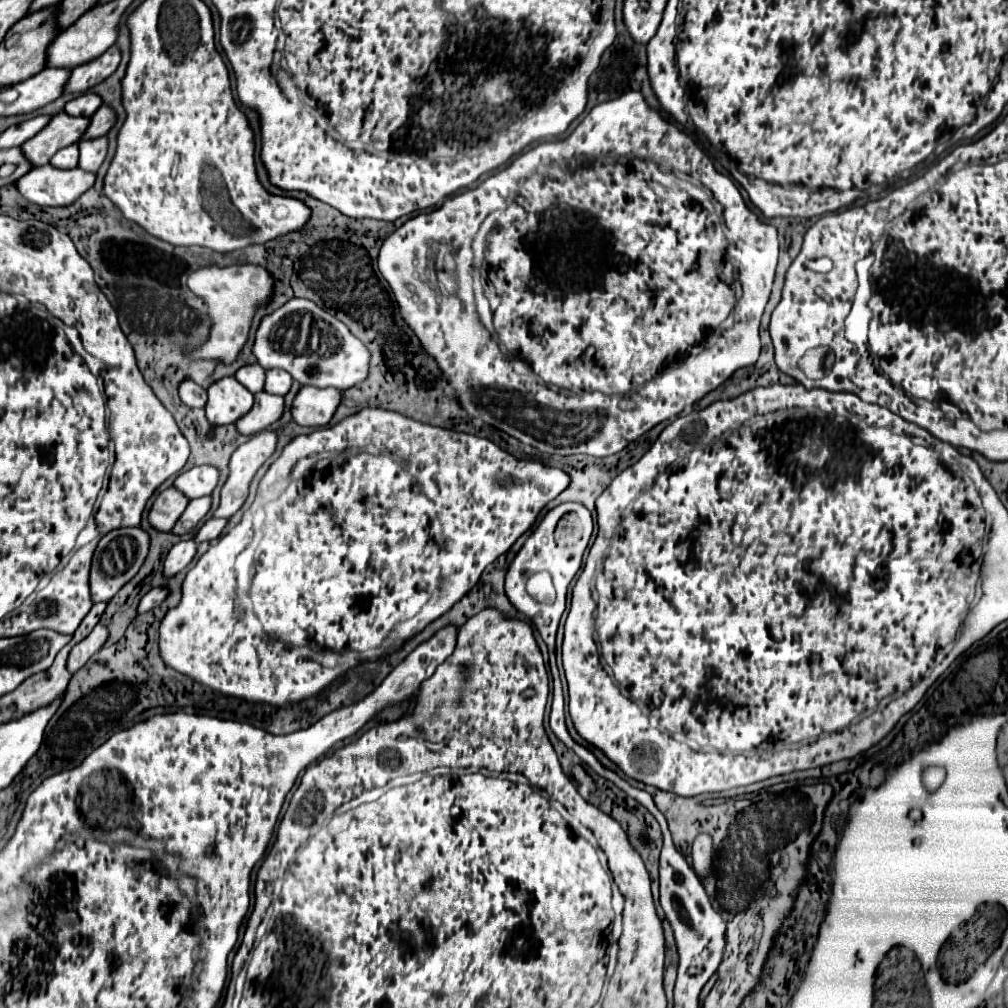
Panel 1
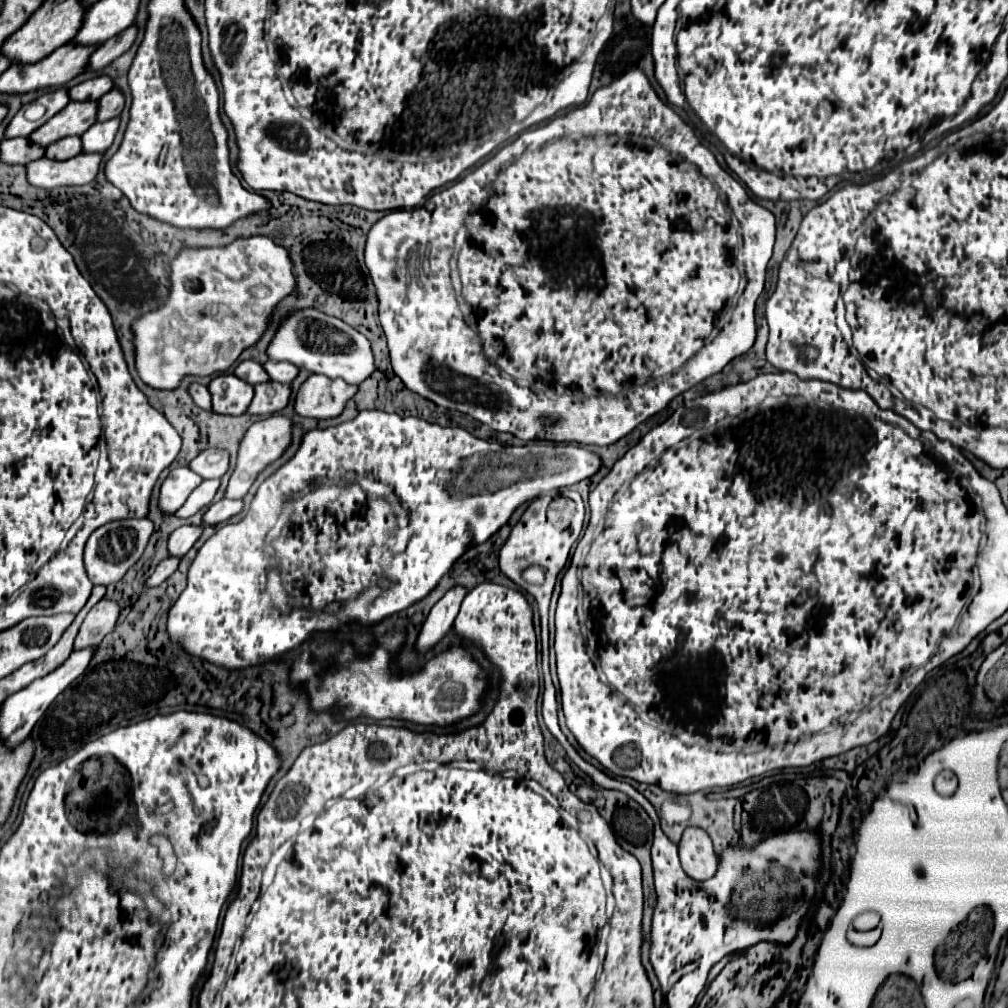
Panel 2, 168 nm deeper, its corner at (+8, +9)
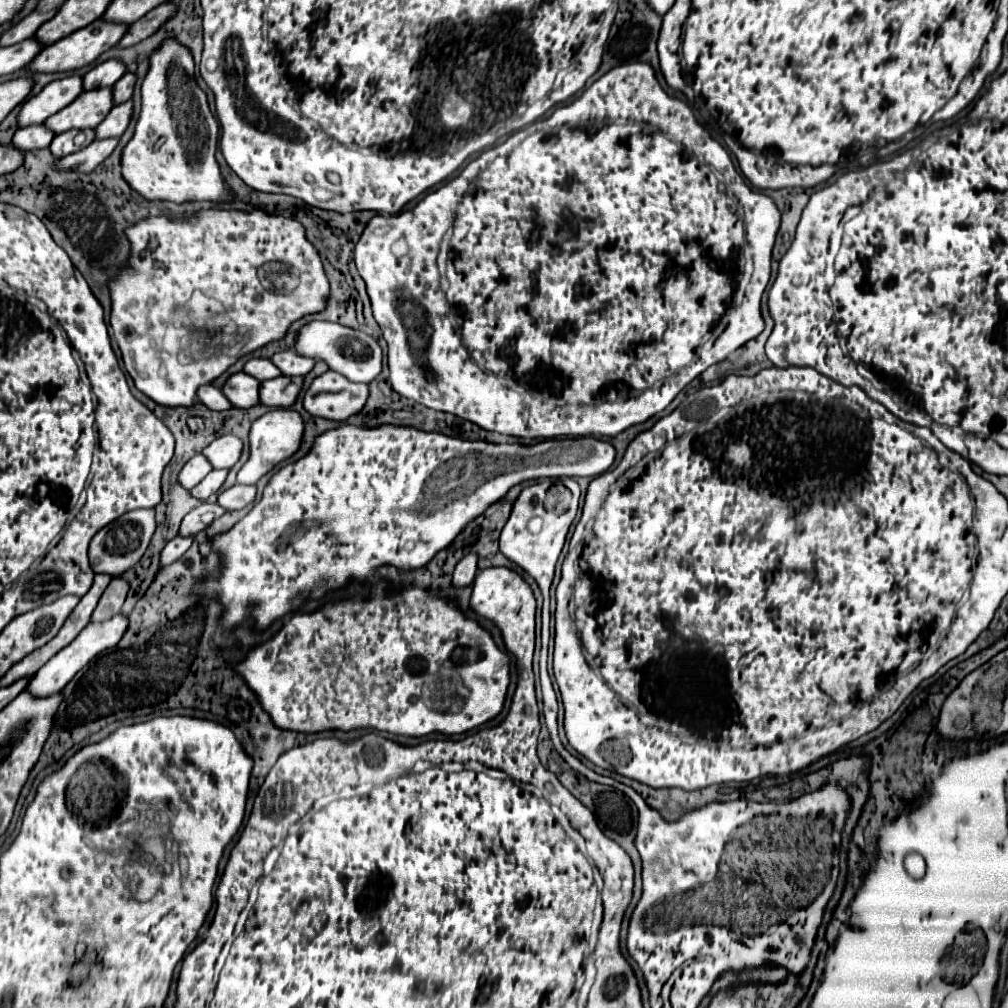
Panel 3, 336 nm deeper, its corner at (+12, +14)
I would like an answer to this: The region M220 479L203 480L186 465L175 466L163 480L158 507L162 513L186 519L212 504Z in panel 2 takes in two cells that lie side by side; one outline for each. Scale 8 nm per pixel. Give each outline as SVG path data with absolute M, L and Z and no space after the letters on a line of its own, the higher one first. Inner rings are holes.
M186 465L175 466L169 476L163 480L159 490L158 507L162 513L170 515L177 512L193 489L203 482L200 475L195 474Z
M220 479L203 480L199 486L193 489L183 506L174 512L178 519L186 519L197 514L201 508L212 504L213 498L220 487Z

